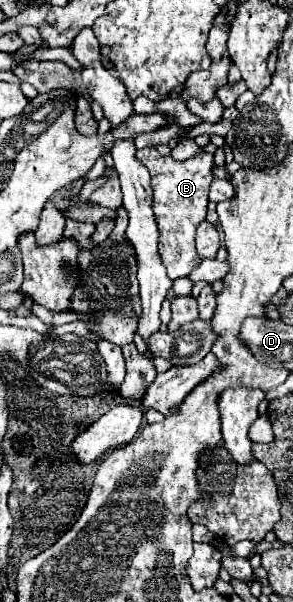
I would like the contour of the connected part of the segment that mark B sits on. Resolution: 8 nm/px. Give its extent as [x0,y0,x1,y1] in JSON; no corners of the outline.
[137,147,213,279]

